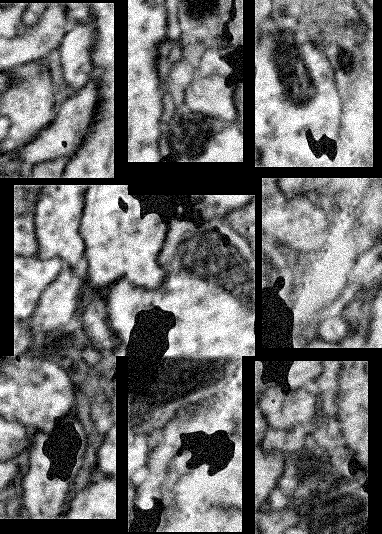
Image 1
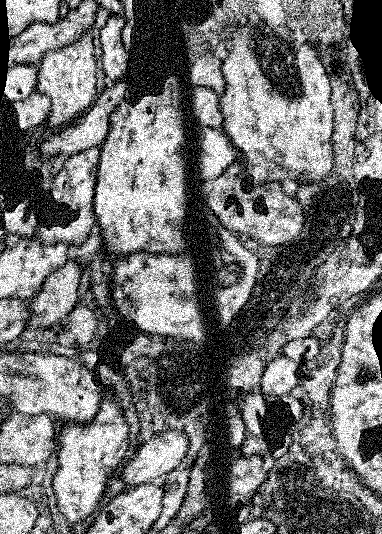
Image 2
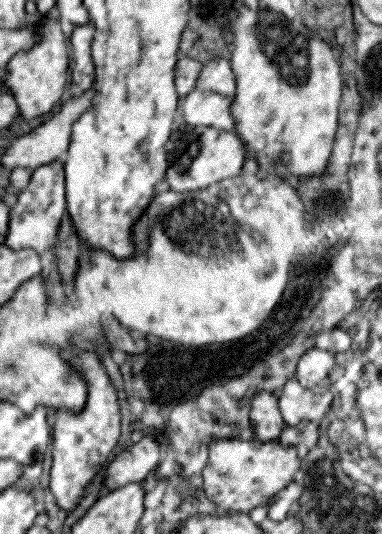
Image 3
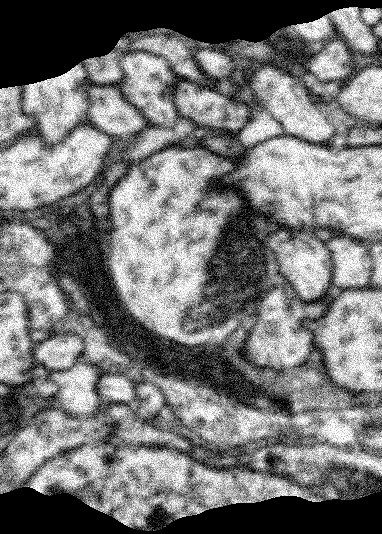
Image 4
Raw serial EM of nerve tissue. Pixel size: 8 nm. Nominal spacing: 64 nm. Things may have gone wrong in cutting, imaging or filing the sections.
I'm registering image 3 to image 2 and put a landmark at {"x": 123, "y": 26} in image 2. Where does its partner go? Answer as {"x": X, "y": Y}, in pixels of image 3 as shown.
{"x": 93, "y": 31}

